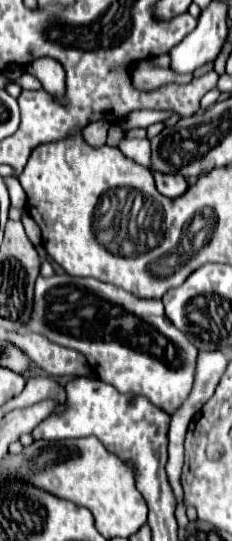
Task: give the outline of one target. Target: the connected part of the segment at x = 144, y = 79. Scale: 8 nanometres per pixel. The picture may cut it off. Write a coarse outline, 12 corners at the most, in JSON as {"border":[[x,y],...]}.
{"border":[[150,63],[134,69],[134,89],[154,91],[170,83],[188,85],[192,75],[172,75]]}

